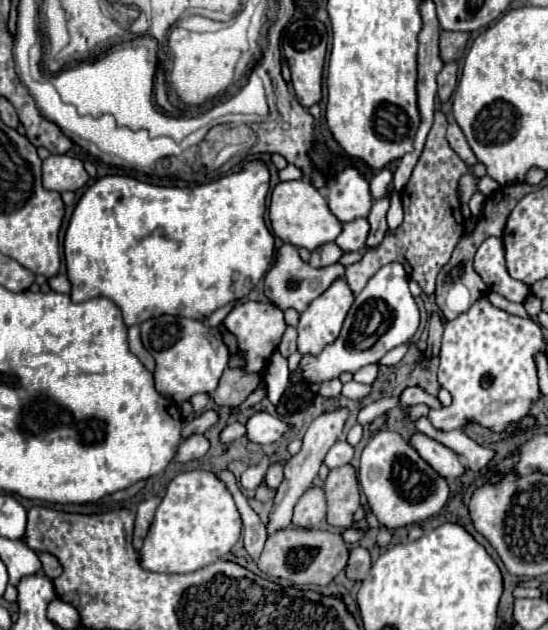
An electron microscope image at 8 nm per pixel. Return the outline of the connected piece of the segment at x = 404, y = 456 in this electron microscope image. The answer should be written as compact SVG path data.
M377 431L365 445L359 465L359 483L371 511L389 529L405 527L437 515L449 499L449 483L399 433Z

